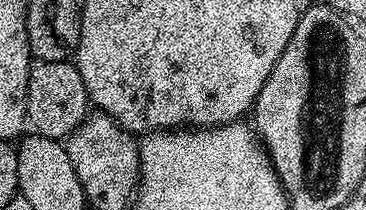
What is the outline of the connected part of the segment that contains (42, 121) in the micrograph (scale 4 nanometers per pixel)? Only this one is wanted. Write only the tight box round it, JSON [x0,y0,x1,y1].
[26,61,90,140]

